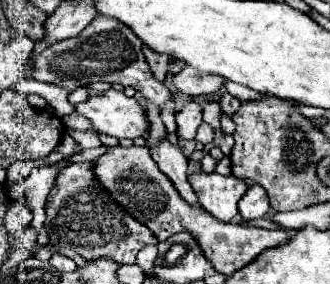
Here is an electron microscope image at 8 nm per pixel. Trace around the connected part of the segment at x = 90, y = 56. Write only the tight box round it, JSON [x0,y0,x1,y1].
[31,16,173,106]

